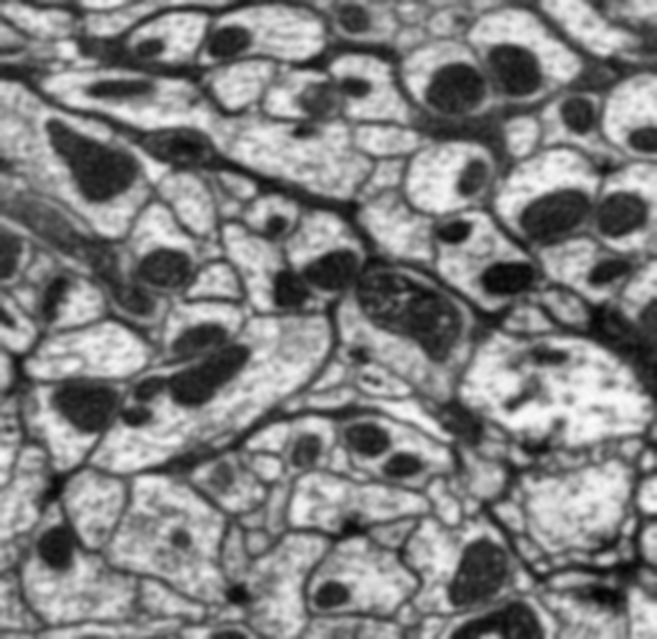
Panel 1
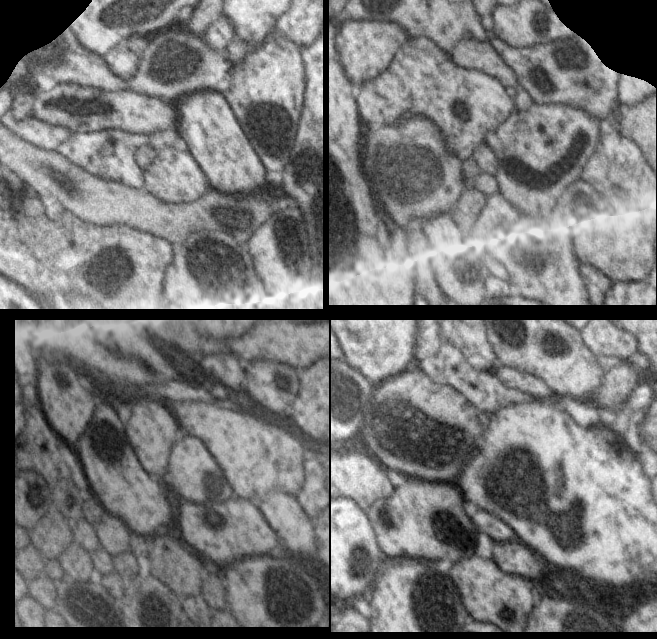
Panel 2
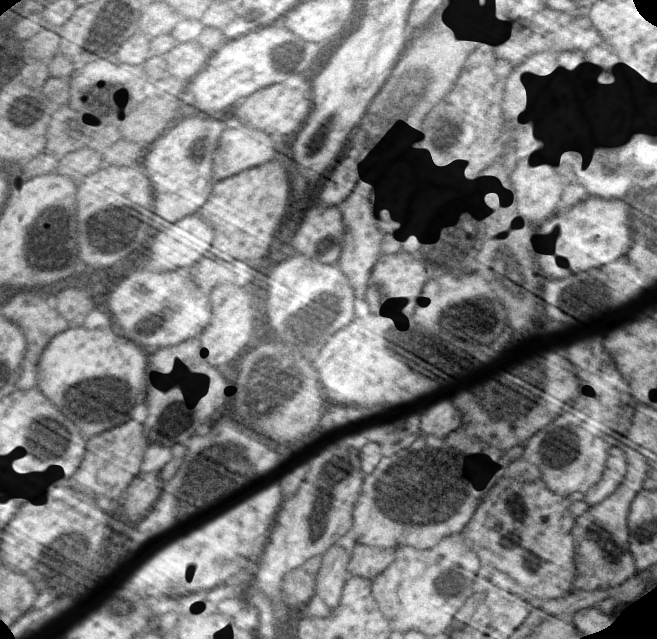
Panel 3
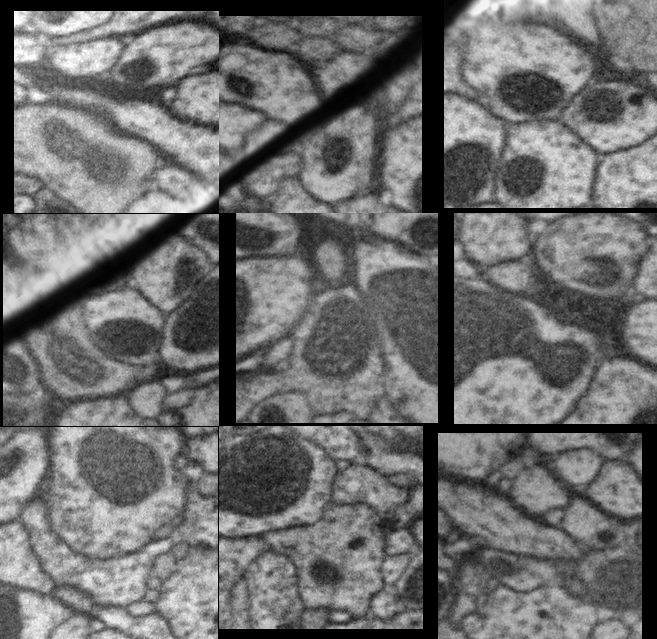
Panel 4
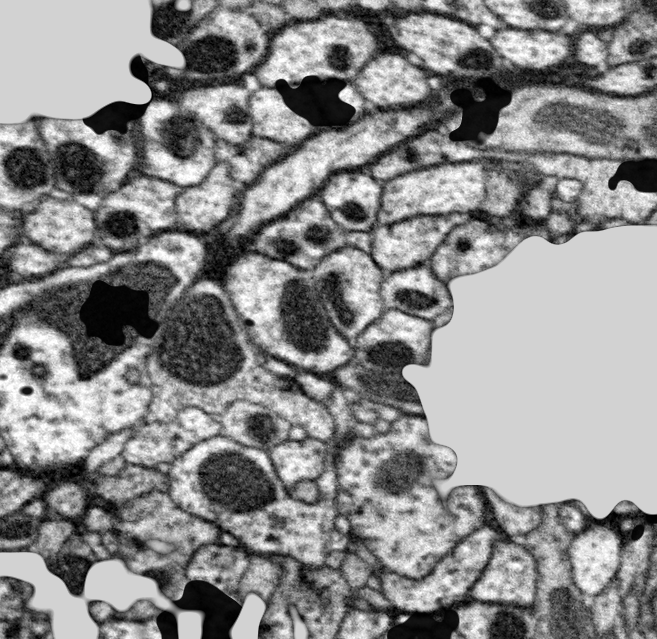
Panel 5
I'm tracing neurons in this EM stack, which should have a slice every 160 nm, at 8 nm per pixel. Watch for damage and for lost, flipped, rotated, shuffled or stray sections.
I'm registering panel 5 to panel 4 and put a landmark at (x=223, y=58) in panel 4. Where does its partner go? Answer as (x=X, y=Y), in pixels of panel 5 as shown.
(x=342, y=29)

